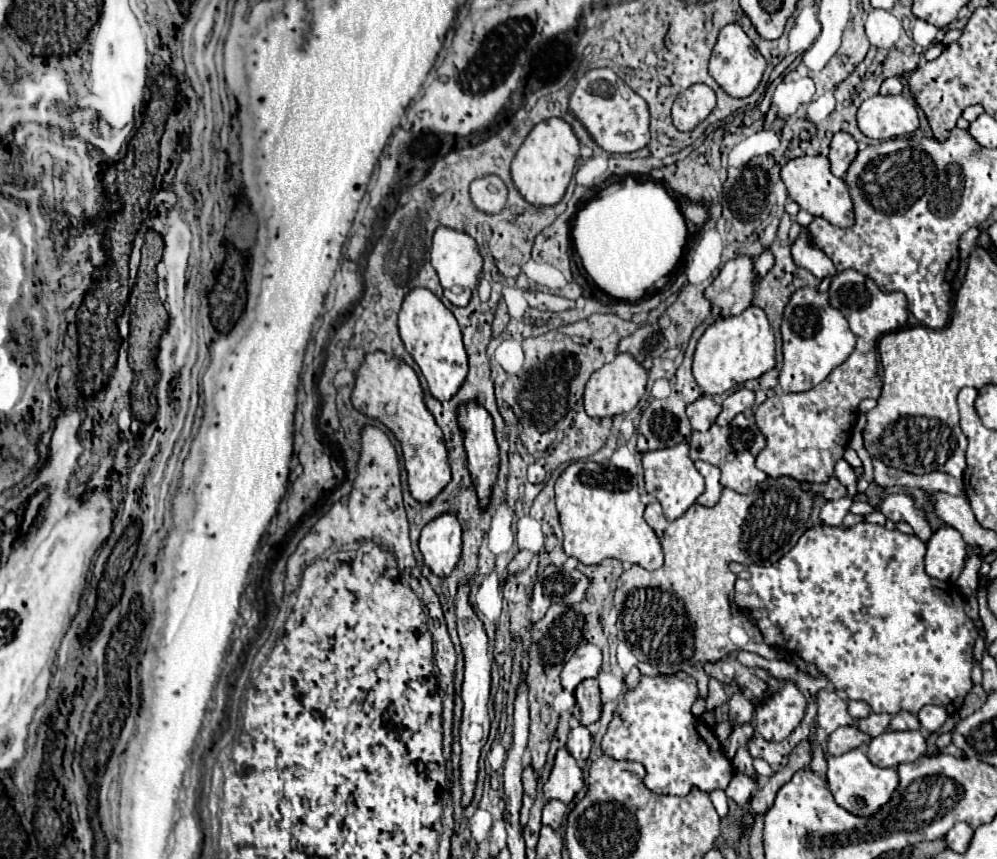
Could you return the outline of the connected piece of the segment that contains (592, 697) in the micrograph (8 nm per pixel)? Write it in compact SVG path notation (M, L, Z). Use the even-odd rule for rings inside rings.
M595 678L583 680L575 688L575 698L577 704L573 708L573 716L583 724L589 726L599 720L601 716L601 700L599 700L599 684Z

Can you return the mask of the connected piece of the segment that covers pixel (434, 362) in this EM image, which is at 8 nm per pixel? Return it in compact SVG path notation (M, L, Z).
M413 288L399 310L399 332L407 352L411 352L419 364L429 384L429 392L437 400L449 400L455 396L467 376L467 352L463 348L461 328L451 310L447 310L445 304L427 288Z

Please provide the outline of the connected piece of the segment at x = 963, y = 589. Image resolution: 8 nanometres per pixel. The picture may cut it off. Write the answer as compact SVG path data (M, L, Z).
M977 558L969 560L969 562L965 564L961 576L957 578L957 588L959 588L959 592L961 592L963 596L971 596L973 590L977 590L977 582L979 582L977 570L979 570L979 566L981 566L981 560L977 560Z

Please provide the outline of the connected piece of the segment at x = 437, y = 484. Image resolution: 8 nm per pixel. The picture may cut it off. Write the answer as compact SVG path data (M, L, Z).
M381 350L365 354L365 360L357 370L351 402L359 412L381 420L397 436L403 448L403 460L409 474L409 492L415 500L423 504L431 502L449 484L451 468L447 460L443 432L425 406L423 388L415 370L403 360L391 358Z

